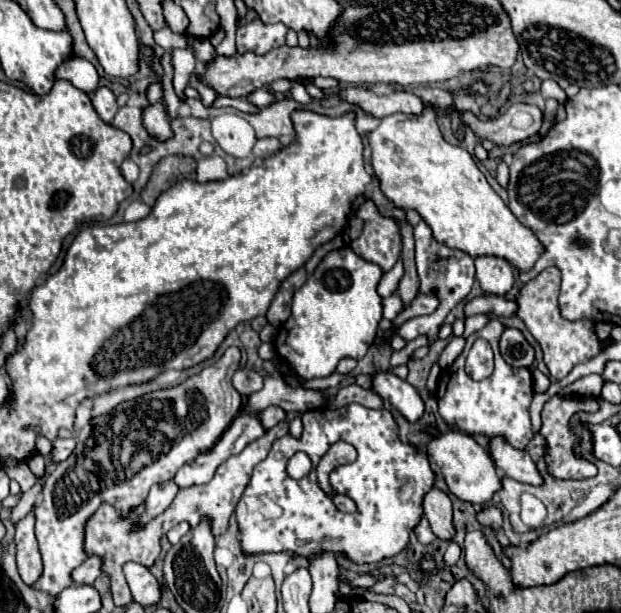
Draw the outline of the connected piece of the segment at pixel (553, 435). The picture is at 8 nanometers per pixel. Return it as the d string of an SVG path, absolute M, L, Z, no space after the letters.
M559 394L551 396L545 406L543 406L543 426L541 426L541 436L547 442L547 450L545 450L545 464L547 464L547 472L553 478L559 480L583 480L583 478L591 478L597 474L597 466L593 462L589 462L583 456L577 456L573 452L573 448L579 444L579 436L573 434L569 430L569 420L577 414L577 412L597 412L599 410L599 402L595 398L563 398Z

